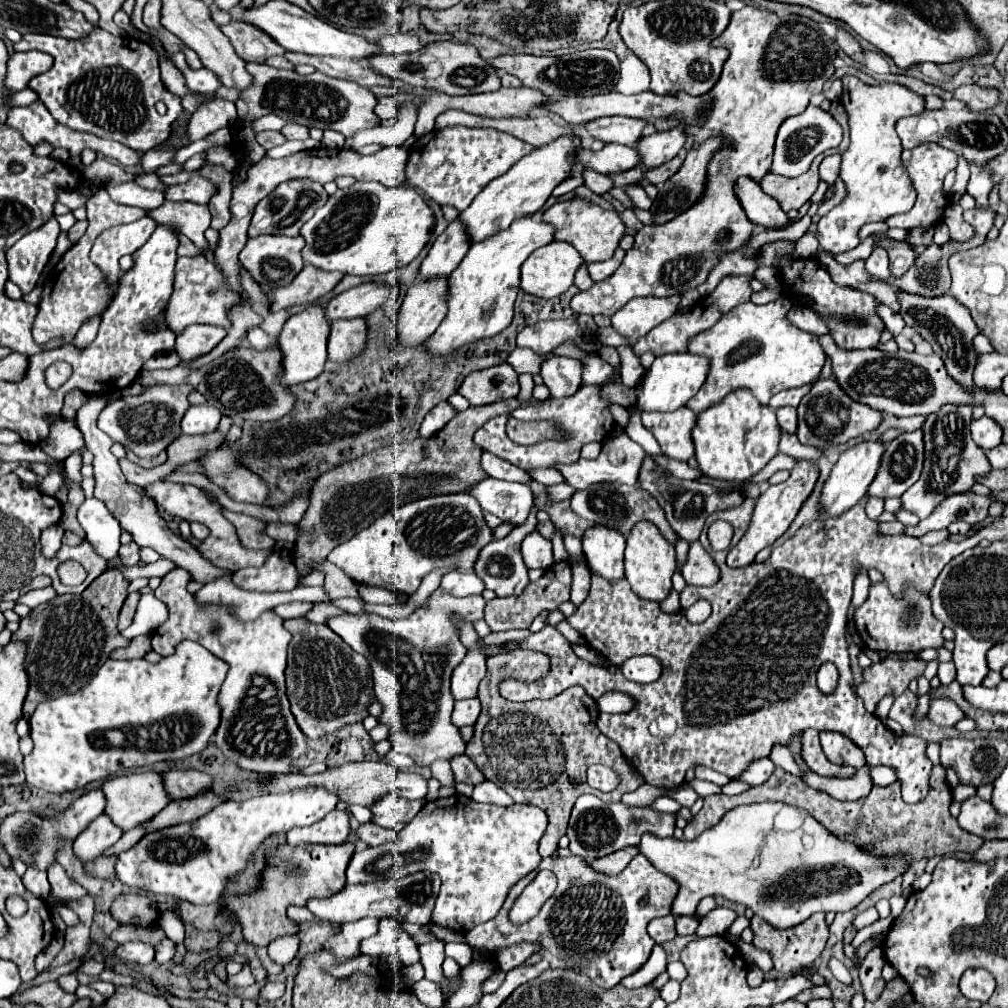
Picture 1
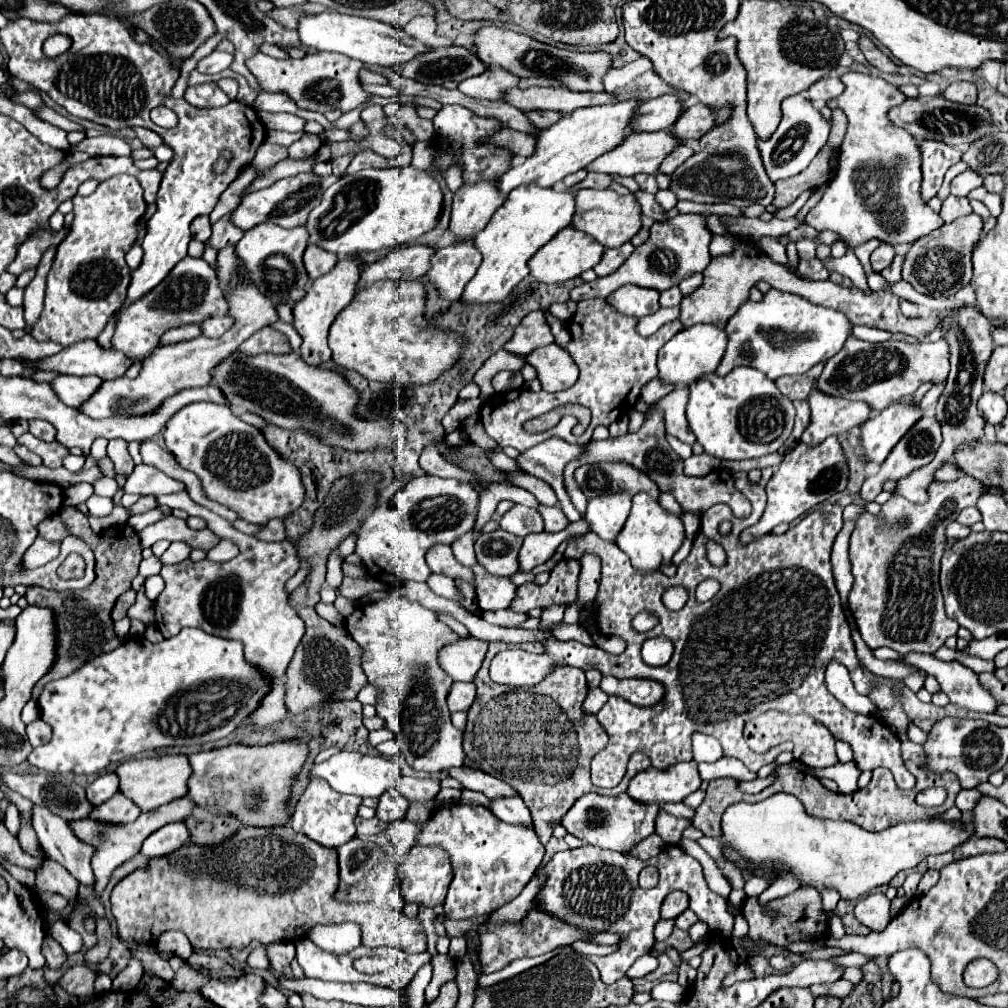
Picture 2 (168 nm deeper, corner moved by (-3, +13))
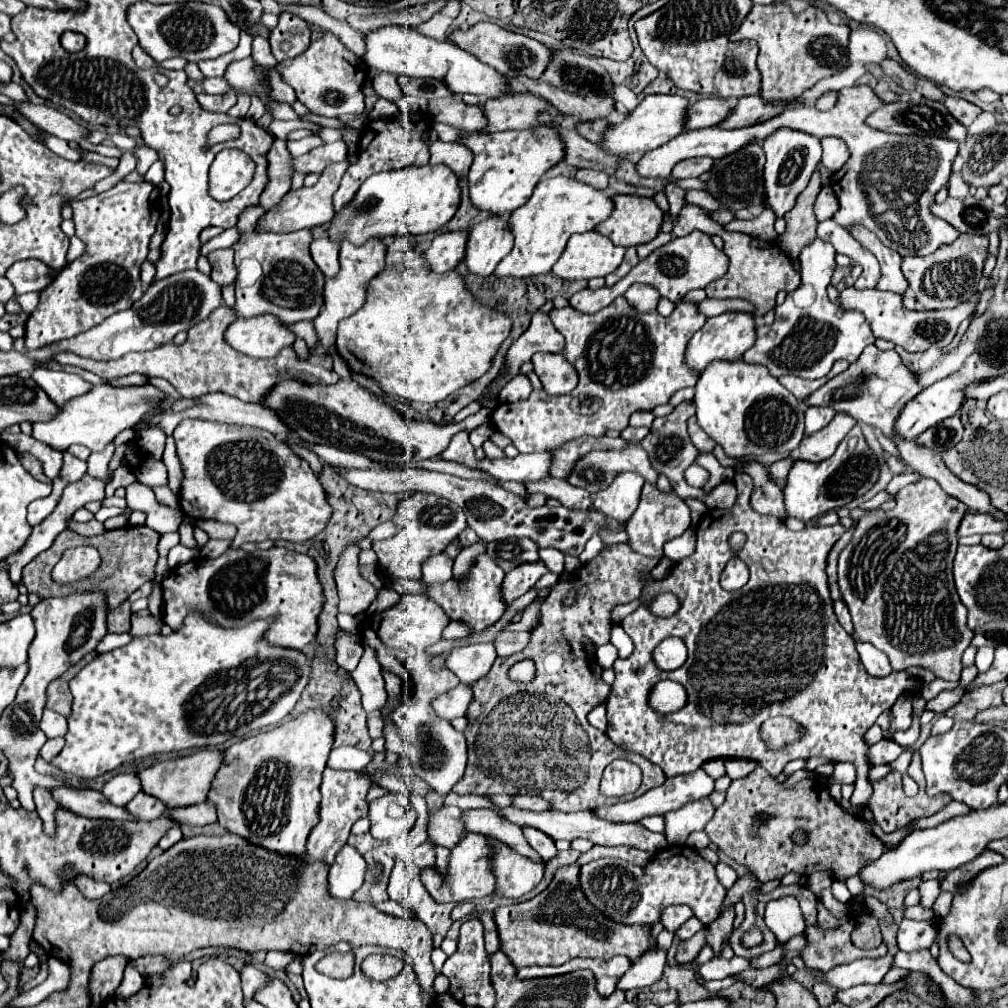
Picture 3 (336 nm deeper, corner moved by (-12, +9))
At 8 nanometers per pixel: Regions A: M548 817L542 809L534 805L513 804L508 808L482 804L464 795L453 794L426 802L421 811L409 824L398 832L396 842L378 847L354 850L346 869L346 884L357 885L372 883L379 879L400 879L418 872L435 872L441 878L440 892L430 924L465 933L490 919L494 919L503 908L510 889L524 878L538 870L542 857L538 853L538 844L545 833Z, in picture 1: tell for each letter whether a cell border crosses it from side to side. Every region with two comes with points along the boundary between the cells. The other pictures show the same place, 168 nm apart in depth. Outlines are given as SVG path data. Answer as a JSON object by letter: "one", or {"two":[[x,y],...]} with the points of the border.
{"A":"one"}

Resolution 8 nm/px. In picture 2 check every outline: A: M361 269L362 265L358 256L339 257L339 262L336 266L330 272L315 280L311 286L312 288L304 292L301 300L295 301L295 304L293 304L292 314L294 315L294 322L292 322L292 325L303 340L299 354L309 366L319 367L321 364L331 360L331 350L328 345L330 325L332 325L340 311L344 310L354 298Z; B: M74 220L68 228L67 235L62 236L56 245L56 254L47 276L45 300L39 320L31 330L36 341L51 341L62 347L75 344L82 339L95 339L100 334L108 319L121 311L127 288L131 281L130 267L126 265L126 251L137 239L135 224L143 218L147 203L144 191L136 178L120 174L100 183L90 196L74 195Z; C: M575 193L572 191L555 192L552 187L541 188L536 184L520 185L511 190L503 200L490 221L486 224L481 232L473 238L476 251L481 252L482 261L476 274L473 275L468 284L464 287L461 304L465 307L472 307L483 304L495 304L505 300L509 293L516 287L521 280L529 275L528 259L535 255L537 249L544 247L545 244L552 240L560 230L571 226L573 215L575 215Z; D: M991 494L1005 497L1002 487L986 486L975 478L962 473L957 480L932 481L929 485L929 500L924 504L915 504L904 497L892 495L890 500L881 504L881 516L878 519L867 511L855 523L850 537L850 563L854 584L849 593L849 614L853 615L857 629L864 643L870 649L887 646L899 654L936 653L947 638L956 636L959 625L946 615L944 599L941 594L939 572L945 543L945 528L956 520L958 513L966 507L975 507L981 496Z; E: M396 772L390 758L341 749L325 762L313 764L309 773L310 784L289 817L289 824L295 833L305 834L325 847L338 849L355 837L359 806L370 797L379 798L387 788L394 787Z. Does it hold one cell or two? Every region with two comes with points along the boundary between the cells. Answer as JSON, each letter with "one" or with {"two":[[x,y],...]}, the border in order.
{"A":"one","B":"one","C":"one","D":"one","E":{"two":[[311,781],[315,777],[322,778],[339,793],[355,794],[365,800]]}}

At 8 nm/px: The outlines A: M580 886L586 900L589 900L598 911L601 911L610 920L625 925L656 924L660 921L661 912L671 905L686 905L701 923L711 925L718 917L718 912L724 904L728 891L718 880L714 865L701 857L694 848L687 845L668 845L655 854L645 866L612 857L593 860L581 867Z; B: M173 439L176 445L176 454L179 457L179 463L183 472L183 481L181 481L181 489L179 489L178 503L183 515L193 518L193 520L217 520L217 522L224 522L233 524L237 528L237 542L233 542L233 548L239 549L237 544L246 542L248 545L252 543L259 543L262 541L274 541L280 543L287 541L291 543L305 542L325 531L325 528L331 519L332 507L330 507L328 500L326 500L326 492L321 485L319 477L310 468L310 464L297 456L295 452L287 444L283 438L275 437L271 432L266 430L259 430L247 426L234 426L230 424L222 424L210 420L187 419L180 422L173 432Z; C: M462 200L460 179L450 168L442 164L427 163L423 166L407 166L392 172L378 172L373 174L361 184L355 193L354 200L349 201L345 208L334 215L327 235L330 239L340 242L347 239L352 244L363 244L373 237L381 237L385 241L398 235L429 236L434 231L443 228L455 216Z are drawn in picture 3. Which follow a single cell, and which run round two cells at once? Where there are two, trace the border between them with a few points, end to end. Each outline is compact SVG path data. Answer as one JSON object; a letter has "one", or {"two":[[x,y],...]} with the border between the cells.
{"A":"one","B":"one","C":"one"}

